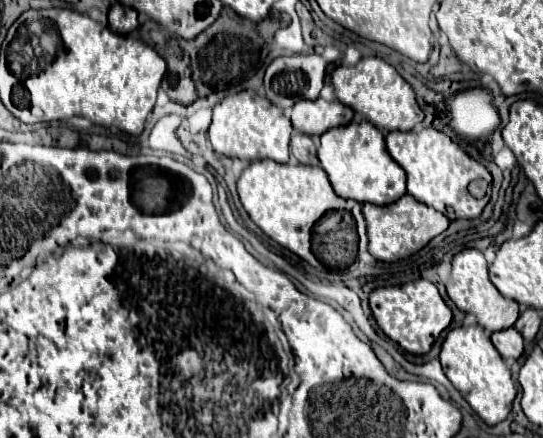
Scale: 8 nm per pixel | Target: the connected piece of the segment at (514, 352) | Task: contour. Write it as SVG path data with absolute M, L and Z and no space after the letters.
M513 327L497 331L491 335L491 343L497 347L497 351L503 355L503 359L519 359L523 353L523 337Z

